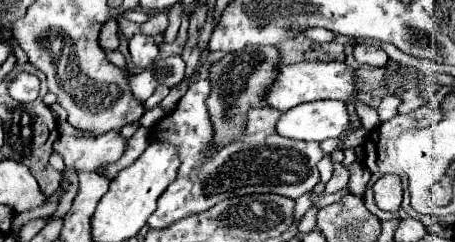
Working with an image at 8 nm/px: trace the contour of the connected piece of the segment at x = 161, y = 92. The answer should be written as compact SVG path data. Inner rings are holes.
M158 85L156 91L152 93L152 97L150 97L144 105L146 105L148 109L154 109L154 107L156 107L156 105L158 105L158 103L168 95L168 93L170 93L170 87L168 87L168 85Z

